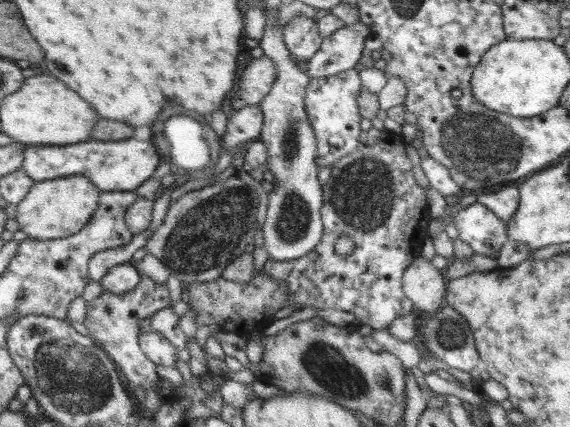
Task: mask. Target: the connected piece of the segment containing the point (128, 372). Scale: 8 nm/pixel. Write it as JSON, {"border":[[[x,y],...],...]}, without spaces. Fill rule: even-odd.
{"border":[[[140,270],[139,274],[142,281],[134,291],[125,294],[104,291],[96,301],[87,303],[87,318],[83,322],[89,330],[89,337],[93,338],[96,345],[100,346],[113,361],[117,372],[124,380],[125,387],[131,392],[136,389],[157,390],[157,381],[160,377],[157,375],[156,365],[145,356],[138,345],[140,329],[138,322],[151,318],[151,315],[159,309],[169,308],[170,301],[169,291],[165,284],[157,286],[151,277],[147,277]]]}

